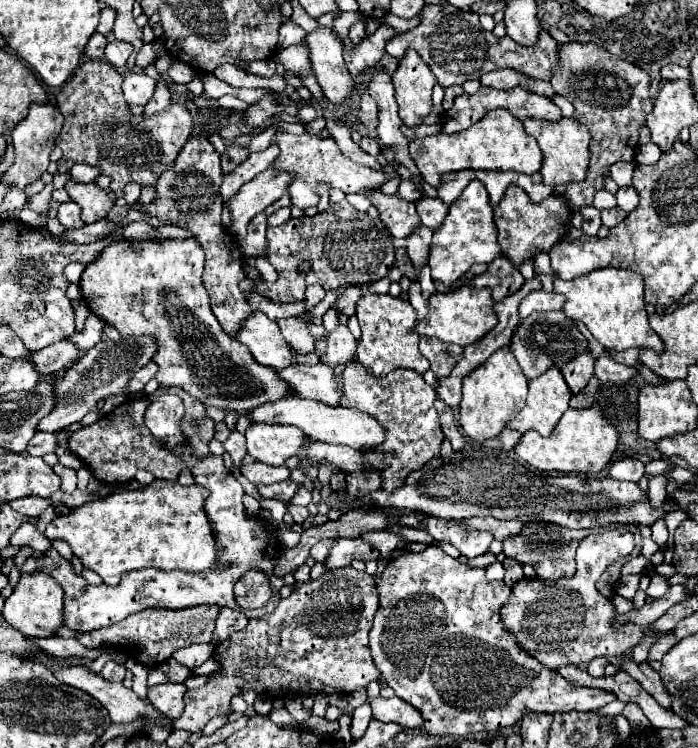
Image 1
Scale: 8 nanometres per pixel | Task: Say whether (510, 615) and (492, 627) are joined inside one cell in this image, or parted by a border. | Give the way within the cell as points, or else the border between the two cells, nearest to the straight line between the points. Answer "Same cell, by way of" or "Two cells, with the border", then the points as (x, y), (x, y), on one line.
Two cells, with the border (512, 587), (509, 600), (502, 604), (500, 610), (501, 621), (505, 629), (513, 635), (518, 646), (521, 646), (522, 650), (525, 650), (526, 653)

